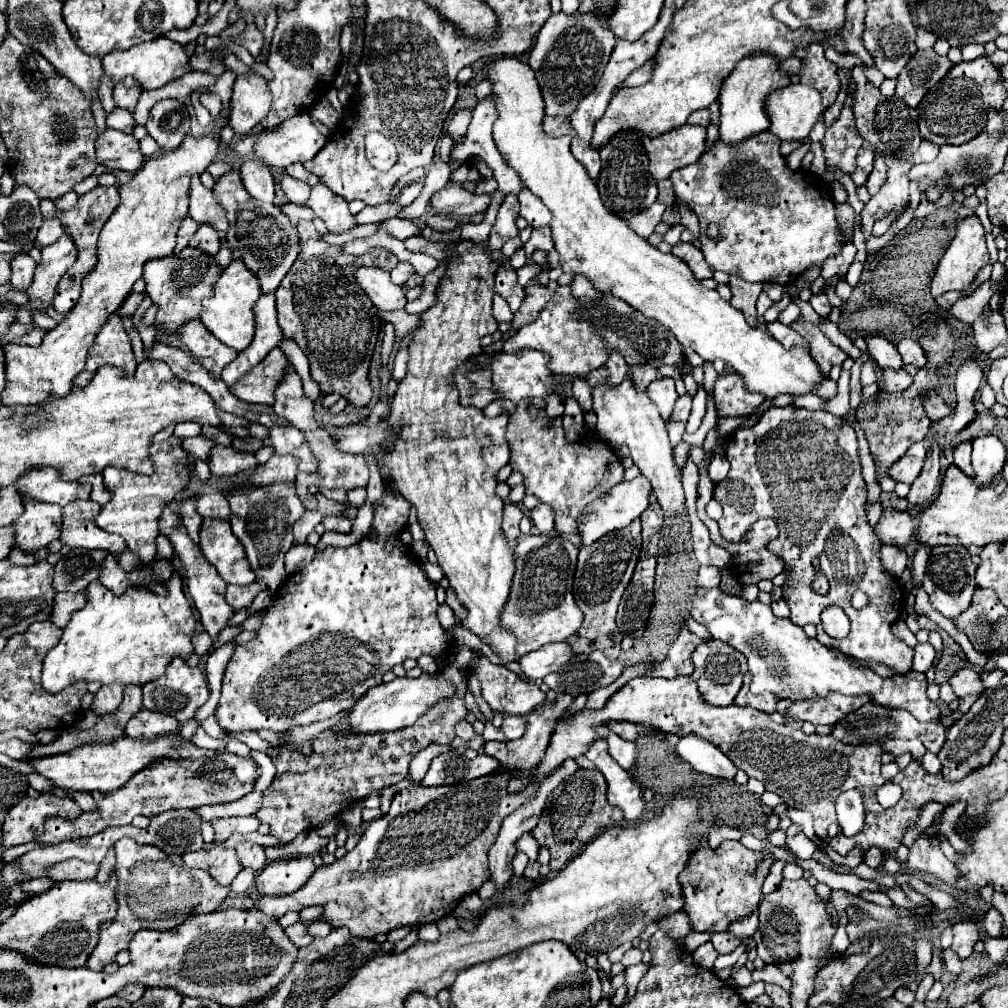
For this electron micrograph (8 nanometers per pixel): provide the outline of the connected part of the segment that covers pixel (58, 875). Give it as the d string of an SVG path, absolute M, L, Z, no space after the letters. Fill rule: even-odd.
M65 860L65 862L57 862L57 864L49 866L47 878L51 878L53 882L81 880L81 878L95 876L97 870L99 870L97 864L89 864L89 862L81 862L81 860Z

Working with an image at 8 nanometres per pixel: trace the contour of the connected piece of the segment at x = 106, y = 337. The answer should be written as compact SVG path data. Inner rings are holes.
M111 314L107 322L101 326L93 346L89 348L85 372L79 376L77 384L85 386L97 372L97 368L103 364L117 366L123 372L129 372L129 376L133 376L133 370L137 368L131 350L131 338L123 328L123 320L117 314Z

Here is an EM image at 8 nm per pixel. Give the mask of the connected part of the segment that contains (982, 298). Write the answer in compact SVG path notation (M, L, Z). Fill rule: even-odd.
M986 281L972 295L959 299L952 307L951 314L958 320L973 324L979 317L991 297L998 291L1001 284Z

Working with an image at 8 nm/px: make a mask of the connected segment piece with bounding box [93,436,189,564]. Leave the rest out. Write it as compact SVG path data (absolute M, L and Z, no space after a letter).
M171 436L165 442L157 442L151 446L151 460L155 466L155 472L151 476L133 474L129 470L117 470L117 468L105 468L103 478L105 486L111 492L111 500L101 508L101 512L93 518L95 524L105 530L113 532L125 538L125 544L131 552L135 552L143 564L151 562L155 558L155 538L159 534L157 522L161 516L161 510L167 502L175 498L179 490L183 490L189 482L189 460L187 452L181 448L181 438Z

